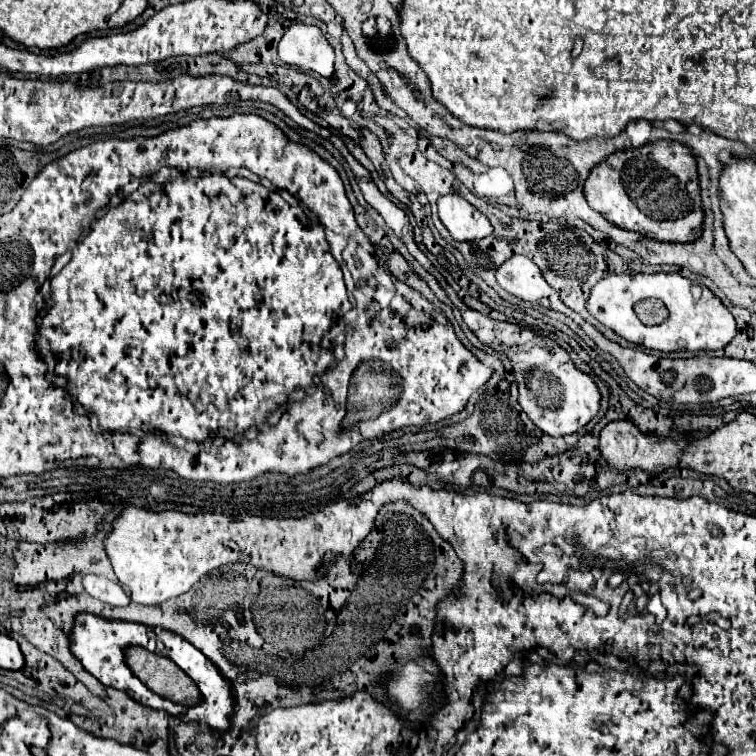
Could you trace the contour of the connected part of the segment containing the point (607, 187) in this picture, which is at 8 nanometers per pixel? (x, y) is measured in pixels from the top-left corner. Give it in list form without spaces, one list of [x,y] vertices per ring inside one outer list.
[[[655,140],[639,148],[623,148],[615,154],[609,154],[599,166],[591,168],[591,174],[583,188],[585,200],[593,210],[603,214],[611,224],[617,224],[625,230],[639,232],[653,240],[663,242],[691,242],[701,236],[703,208],[697,186],[697,164],[689,148],[675,140]]]

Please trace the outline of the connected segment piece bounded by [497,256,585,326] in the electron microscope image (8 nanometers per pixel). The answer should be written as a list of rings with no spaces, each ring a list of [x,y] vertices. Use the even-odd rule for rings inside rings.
[[[513,256],[507,262],[503,262],[497,268],[497,282],[499,282],[499,286],[503,290],[507,290],[509,294],[513,294],[513,296],[517,296],[517,298],[521,298],[525,302],[559,310],[565,316],[573,318],[579,326],[583,326],[583,322],[585,322],[579,314],[569,310],[557,298],[555,290],[545,282],[541,270],[525,256]]]

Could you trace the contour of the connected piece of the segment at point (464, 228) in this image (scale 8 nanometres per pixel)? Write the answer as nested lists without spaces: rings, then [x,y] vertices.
[[[457,194],[439,198],[439,218],[449,230],[451,238],[459,242],[481,240],[493,232],[491,222]]]

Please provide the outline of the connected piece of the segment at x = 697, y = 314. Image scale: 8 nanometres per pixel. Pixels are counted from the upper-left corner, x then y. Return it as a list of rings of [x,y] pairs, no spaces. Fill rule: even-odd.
[[[661,272],[661,274],[613,274],[607,276],[603,280],[599,280],[593,290],[591,296],[587,300],[587,310],[593,318],[597,318],[601,324],[605,324],[607,328],[611,328],[615,334],[619,334],[621,338],[633,342],[633,344],[641,344],[649,350],[659,350],[659,352],[677,352],[679,348],[679,340],[685,342],[683,350],[695,352],[695,350],[719,350],[725,348],[737,334],[737,324],[735,318],[731,316],[731,312],[721,304],[721,300],[703,286],[703,294],[697,302],[693,302],[691,292],[689,292],[691,282],[687,278],[683,278],[677,272]]]

